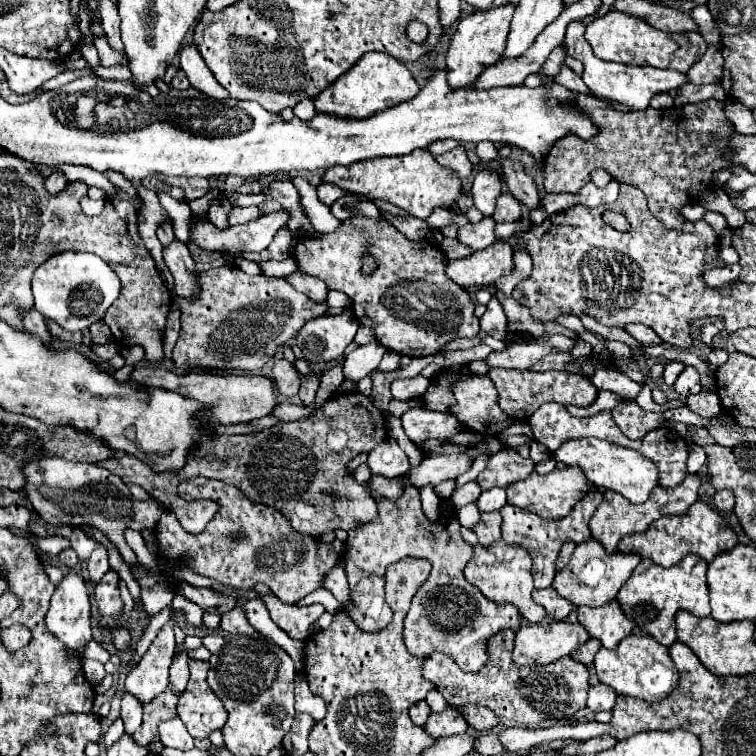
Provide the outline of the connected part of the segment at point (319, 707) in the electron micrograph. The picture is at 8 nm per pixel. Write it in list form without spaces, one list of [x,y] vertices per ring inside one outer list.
[[[303,674],[295,676],[295,710],[307,712],[313,716],[315,722],[325,718],[325,700],[317,694],[313,694],[307,686],[307,680],[303,680]]]

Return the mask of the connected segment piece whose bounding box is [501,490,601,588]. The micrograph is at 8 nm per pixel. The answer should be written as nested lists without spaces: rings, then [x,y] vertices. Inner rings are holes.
[[[593,490],[583,500],[579,500],[579,504],[575,504],[575,508],[565,518],[559,518],[559,520],[543,520],[543,518],[535,516],[533,512],[523,512],[521,508],[511,508],[511,504],[505,504],[501,508],[501,516],[503,516],[501,538],[505,540],[505,544],[519,544],[531,554],[535,588],[551,586],[553,576],[555,576],[555,560],[565,542],[579,544],[579,542],[587,542],[591,538],[589,520],[595,514],[599,502],[601,502],[601,494],[597,490]]]

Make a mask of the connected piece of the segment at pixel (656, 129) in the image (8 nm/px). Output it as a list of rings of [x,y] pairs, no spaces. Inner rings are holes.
[[[577,94],[577,104],[587,112],[591,118],[595,118],[595,124],[599,124],[599,136],[595,140],[583,142],[571,138],[563,138],[551,148],[551,152],[545,156],[545,190],[547,192],[567,192],[577,194],[579,189],[589,182],[591,170],[603,168],[609,174],[613,174],[619,182],[633,184],[643,190],[643,194],[649,200],[649,210],[657,220],[671,228],[679,228],[683,224],[683,216],[679,216],[679,208],[691,204],[699,198],[699,192],[707,192],[711,178],[717,170],[729,168],[729,158],[725,156],[727,148],[731,148],[729,140],[733,136],[733,124],[725,116],[725,104],[719,100],[703,100],[697,104],[685,104],[685,110],[679,106],[673,106],[671,110],[643,110],[643,112],[617,112],[603,104],[601,100],[595,100],[585,94]]]

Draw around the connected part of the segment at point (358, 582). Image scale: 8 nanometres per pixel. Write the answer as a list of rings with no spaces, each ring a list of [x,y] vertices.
[[[405,488],[403,500],[395,500],[395,504],[383,502],[377,506],[379,506],[379,520],[373,520],[371,524],[363,524],[359,528],[349,530],[349,538],[345,542],[345,572],[349,578],[349,588],[351,588],[351,598],[353,598],[353,602],[347,604],[345,610],[353,616],[355,624],[359,628],[363,628],[365,632],[385,628],[393,620],[393,612],[391,612],[389,604],[385,602],[387,566],[395,564],[407,556],[425,558],[431,562],[433,568],[431,568],[431,576],[427,578],[427,582],[413,596],[411,608],[403,622],[403,642],[407,646],[407,652],[415,658],[427,658],[433,652],[445,652],[445,654],[453,656],[455,662],[467,672],[475,672],[475,670],[483,668],[483,664],[487,662],[487,648],[485,648],[487,640],[491,636],[495,636],[495,632],[501,632],[503,628],[519,628],[521,616],[515,606],[491,602],[473,584],[467,584],[467,580],[463,580],[463,568],[471,560],[471,546],[467,542],[463,542],[463,538],[459,536],[461,526],[459,526],[457,516],[453,512],[449,512],[443,504],[441,506],[443,518],[437,524],[431,524],[421,510],[421,500],[419,500],[417,488]]]

